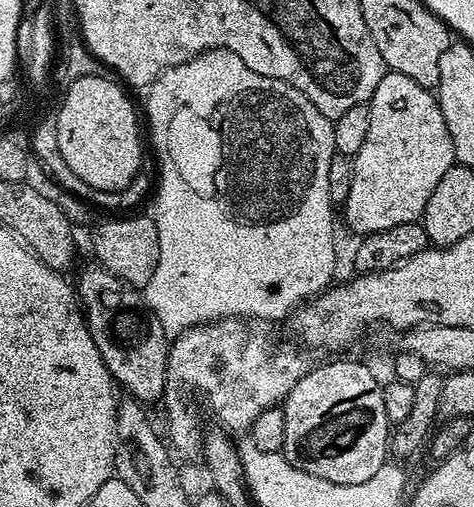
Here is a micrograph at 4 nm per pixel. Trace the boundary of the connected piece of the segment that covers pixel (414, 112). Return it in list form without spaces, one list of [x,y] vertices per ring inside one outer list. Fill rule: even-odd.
[[[388,70],[386,74],[378,76],[379,83],[377,79],[369,96],[369,133],[365,136],[365,145],[353,156],[353,185],[349,185],[349,197],[341,207],[348,225],[359,237],[381,229],[393,229],[393,225],[416,222],[433,189],[437,189],[437,181],[445,177],[450,167],[456,166],[453,141],[438,98],[428,88],[417,85],[413,77],[405,77],[405,73]]]

